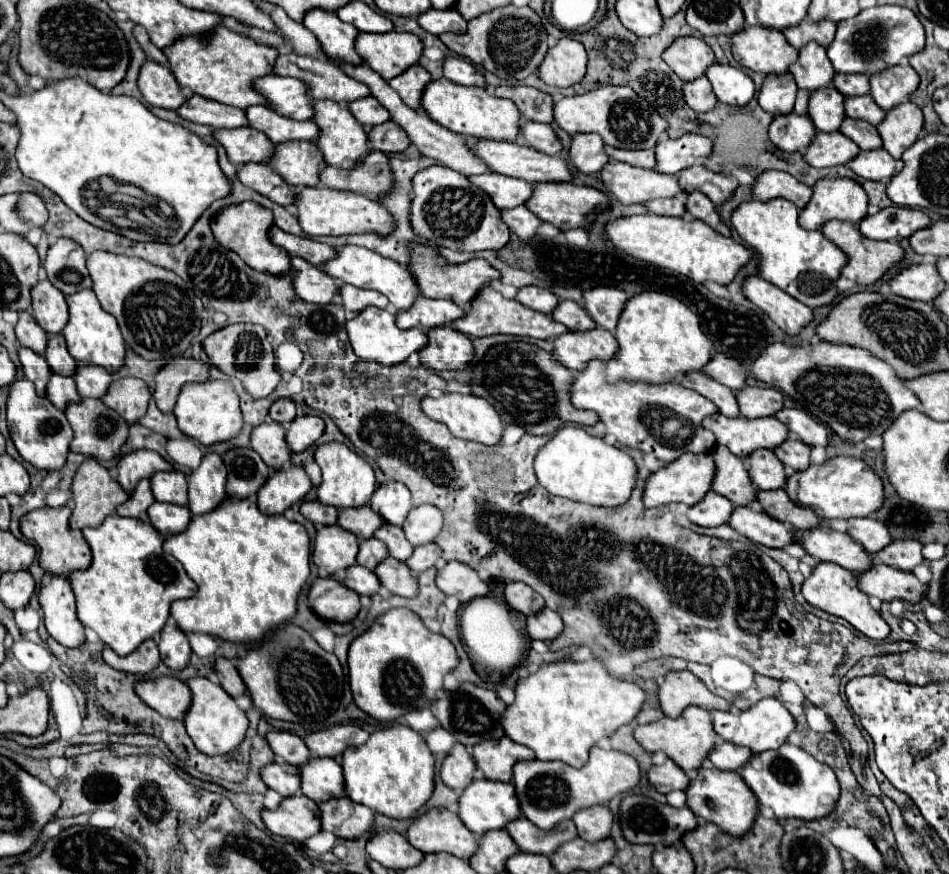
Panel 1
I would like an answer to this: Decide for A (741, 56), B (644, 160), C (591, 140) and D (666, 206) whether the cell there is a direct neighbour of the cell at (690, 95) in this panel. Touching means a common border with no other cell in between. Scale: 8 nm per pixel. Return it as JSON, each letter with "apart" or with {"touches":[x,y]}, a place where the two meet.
{"A":"apart","B":"apart","C":"apart","D":"apart"}

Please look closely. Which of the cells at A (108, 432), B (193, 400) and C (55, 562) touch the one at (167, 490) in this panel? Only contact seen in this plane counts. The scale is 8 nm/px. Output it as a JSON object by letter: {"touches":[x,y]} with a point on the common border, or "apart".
{"A":"apart","B":"apart","C":"apart"}

